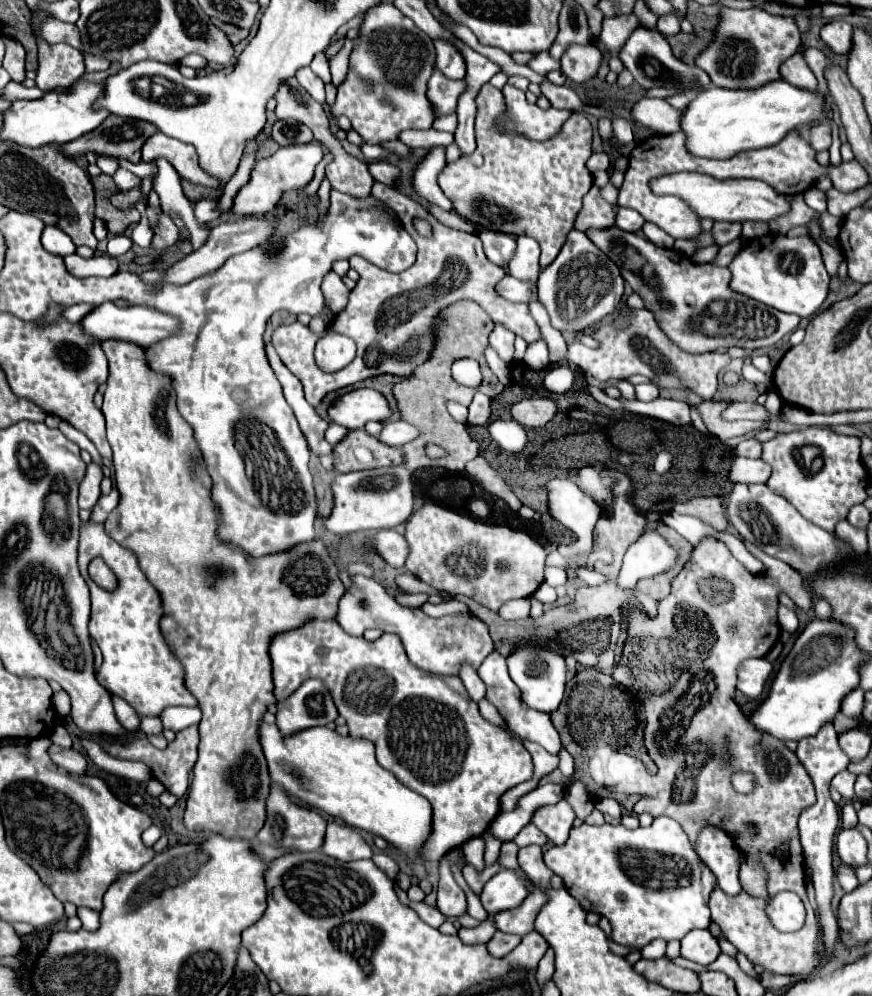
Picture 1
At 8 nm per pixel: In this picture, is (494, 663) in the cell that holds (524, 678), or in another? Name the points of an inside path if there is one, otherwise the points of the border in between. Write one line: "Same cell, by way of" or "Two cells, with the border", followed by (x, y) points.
Two cells, with the border (506, 657), (509, 676), (515, 682), (516, 687), (519, 687), (520, 699), (527, 706), (535, 710), (550, 713)

